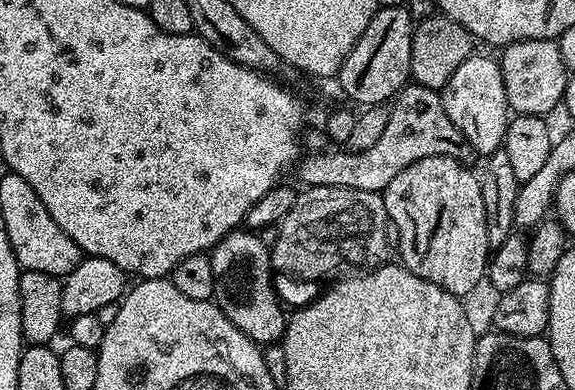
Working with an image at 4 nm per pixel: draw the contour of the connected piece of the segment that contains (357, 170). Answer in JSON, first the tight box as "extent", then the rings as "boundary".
{"extent":[296,84,471,194],"boundary":[[[407,84],[398,91],[389,107],[388,124],[384,127],[380,140],[376,140],[372,148],[359,150],[357,153],[347,152],[342,148],[330,148],[334,150],[326,150],[323,154],[310,154],[307,158],[305,155],[296,166],[298,178],[303,182],[301,185],[306,188],[352,188],[376,194],[388,188],[396,172],[404,172],[408,164],[416,164],[416,160],[421,158],[448,156],[466,160],[466,157],[471,157],[470,145],[464,140],[460,128],[456,128],[456,124],[448,120],[448,112],[439,91],[417,84]]]}

